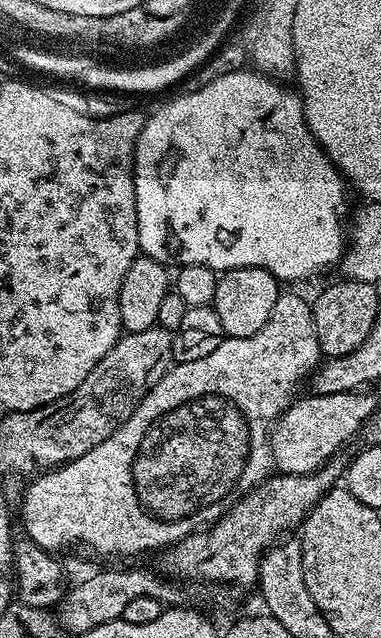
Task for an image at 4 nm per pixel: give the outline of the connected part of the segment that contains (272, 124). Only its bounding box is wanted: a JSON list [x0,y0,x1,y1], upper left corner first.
[132,69,350,285]

